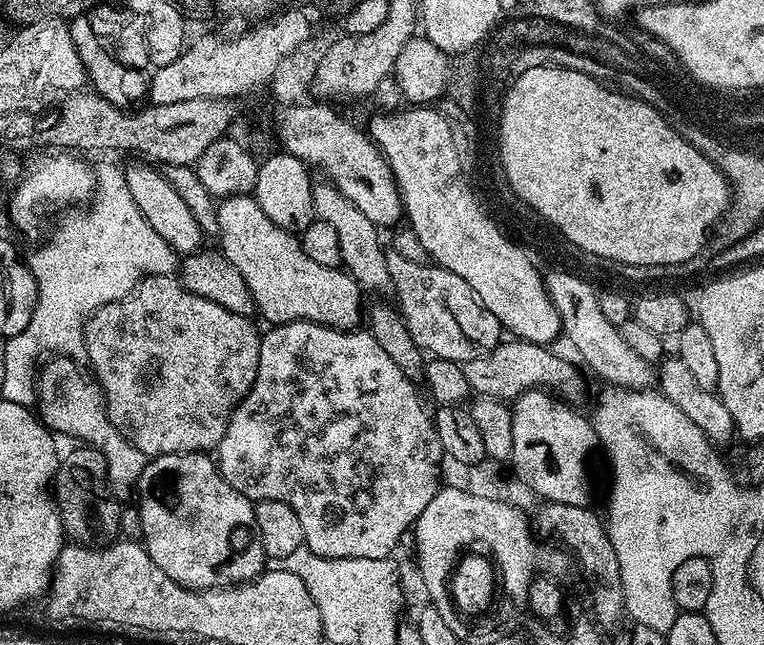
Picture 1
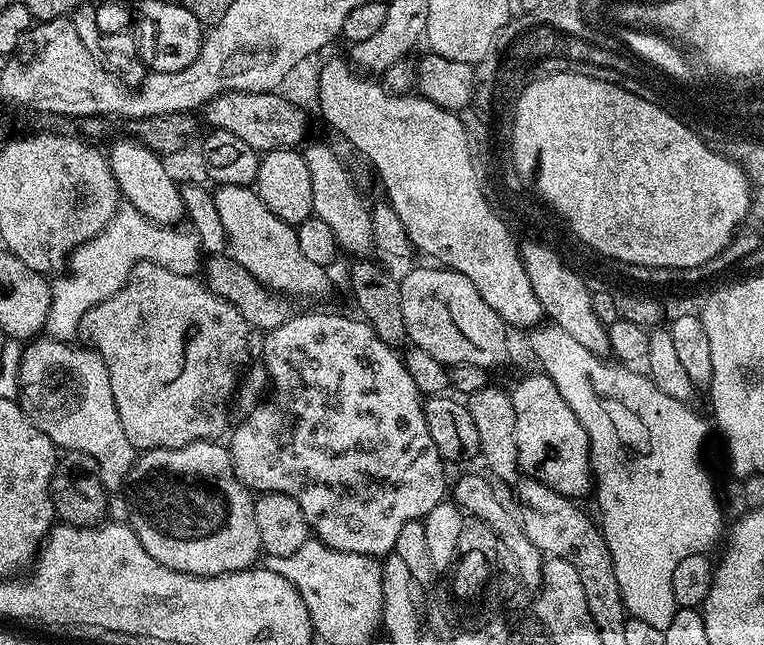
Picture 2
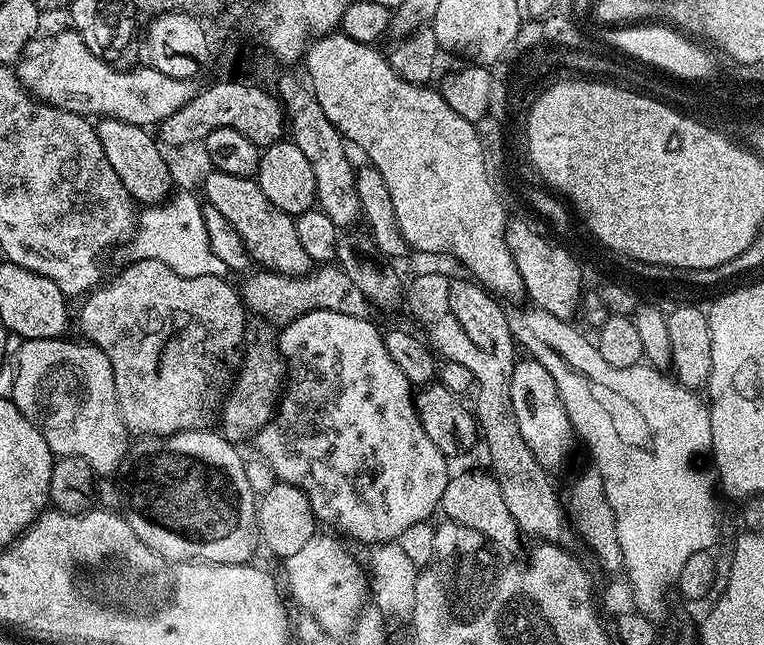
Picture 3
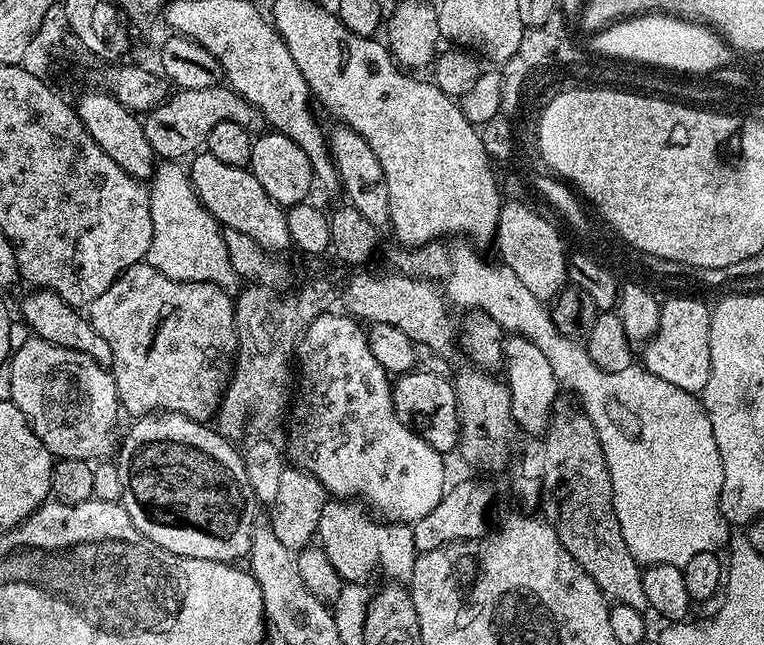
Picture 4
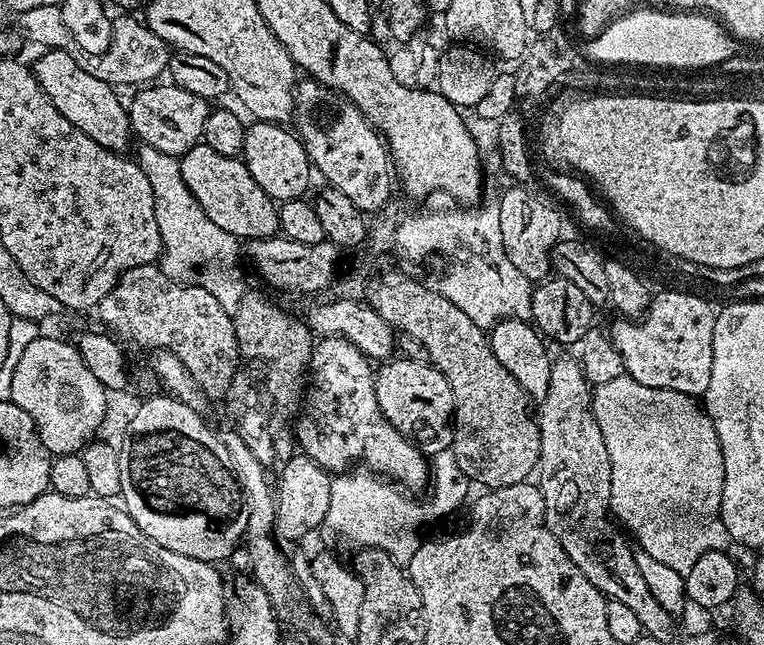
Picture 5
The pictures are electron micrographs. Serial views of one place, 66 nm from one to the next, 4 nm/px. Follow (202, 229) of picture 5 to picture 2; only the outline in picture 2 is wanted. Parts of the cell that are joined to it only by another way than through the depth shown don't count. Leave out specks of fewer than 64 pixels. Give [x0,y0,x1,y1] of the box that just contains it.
[46,206,202,342]

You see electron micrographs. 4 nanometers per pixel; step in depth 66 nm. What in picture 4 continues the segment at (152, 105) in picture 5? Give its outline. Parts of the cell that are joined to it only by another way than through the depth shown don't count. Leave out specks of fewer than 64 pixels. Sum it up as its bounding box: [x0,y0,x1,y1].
[143,84,264,162]

